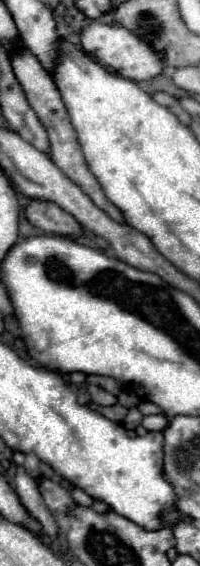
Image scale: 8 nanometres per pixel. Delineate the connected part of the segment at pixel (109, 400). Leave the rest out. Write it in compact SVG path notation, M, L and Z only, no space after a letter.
M89 384L87 390L89 390L89 394L91 394L91 402L95 402L95 404L99 404L99 406L111 406L111 404L117 402L117 398L115 398L113 394L109 394L107 390L103 390L103 388L95 386L95 384Z

